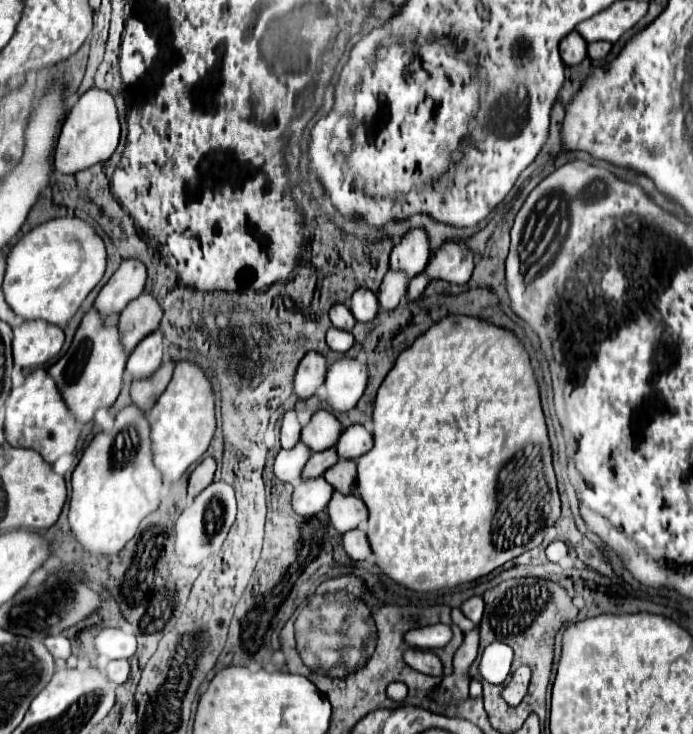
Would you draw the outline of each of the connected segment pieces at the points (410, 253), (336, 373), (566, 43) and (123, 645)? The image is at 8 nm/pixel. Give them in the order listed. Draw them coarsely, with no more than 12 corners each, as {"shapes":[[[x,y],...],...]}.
{"shapes":[[[424,228],[408,230],[390,252],[390,268],[414,278],[430,258]],[[342,356],[326,374],[326,402],[348,412],[368,380],[364,358]],[[572,30],[560,42],[564,64],[586,58],[586,40]],[[104,628],[94,644],[110,660],[130,658],[136,636],[124,628]]]}

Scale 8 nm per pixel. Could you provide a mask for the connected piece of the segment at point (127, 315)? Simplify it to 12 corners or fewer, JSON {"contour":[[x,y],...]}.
{"contour":[[140,294],[120,312],[120,340],[132,352],[160,326],[162,308]]}

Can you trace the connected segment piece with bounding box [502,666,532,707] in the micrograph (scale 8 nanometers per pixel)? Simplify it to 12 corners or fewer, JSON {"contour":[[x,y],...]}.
{"contour":[[520,666],[504,686],[502,698],[517,706],[528,692],[530,668]]}

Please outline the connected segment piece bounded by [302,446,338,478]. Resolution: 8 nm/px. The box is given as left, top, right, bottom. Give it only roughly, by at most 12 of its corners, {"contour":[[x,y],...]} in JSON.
{"contour":[[336,446],[312,454],[302,478],[322,476],[338,462]]}

